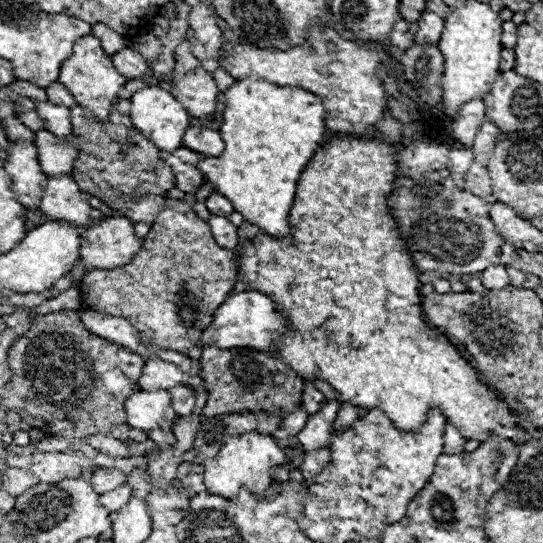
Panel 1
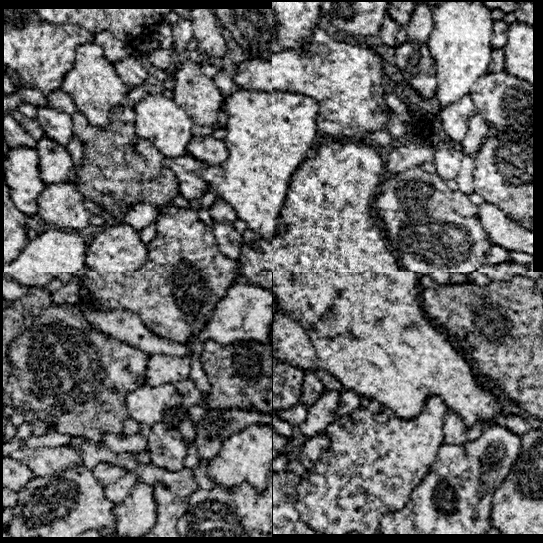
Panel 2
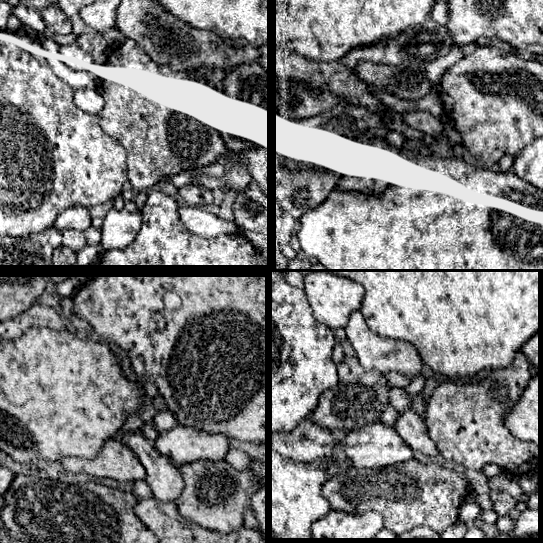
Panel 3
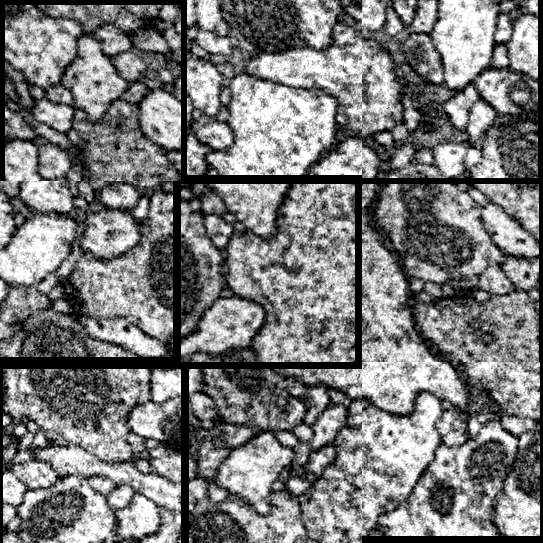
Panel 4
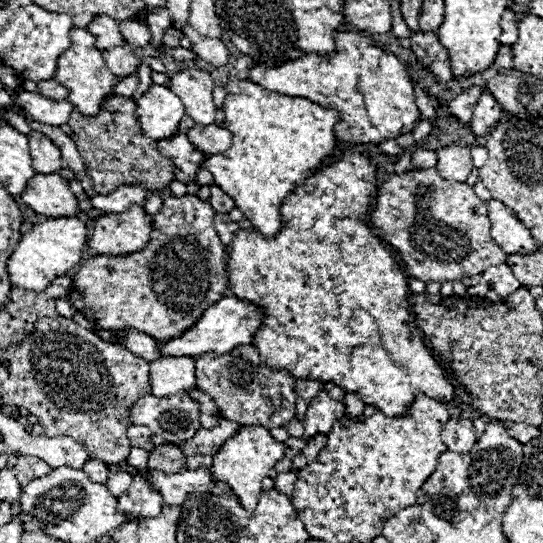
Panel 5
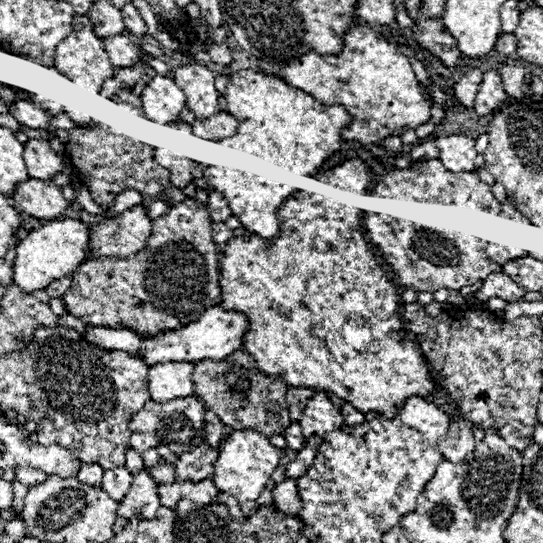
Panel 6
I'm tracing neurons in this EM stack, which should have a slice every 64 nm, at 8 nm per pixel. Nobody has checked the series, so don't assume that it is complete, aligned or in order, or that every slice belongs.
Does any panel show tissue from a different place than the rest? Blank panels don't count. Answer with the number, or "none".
3

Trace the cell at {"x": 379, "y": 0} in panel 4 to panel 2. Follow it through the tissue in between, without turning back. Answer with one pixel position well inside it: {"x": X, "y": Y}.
{"x": 358, "y": 9}

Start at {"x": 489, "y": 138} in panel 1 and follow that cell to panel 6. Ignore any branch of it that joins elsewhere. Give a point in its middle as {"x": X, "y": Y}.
{"x": 491, "y": 96}

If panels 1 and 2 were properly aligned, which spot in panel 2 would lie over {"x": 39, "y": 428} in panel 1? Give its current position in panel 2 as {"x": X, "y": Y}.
{"x": 42, "y": 421}

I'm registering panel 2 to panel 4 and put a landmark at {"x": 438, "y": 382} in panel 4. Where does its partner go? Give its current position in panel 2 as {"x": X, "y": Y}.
{"x": 443, "y": 380}

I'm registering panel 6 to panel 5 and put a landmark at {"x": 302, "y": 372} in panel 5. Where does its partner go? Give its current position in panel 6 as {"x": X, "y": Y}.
{"x": 299, "y": 381}

